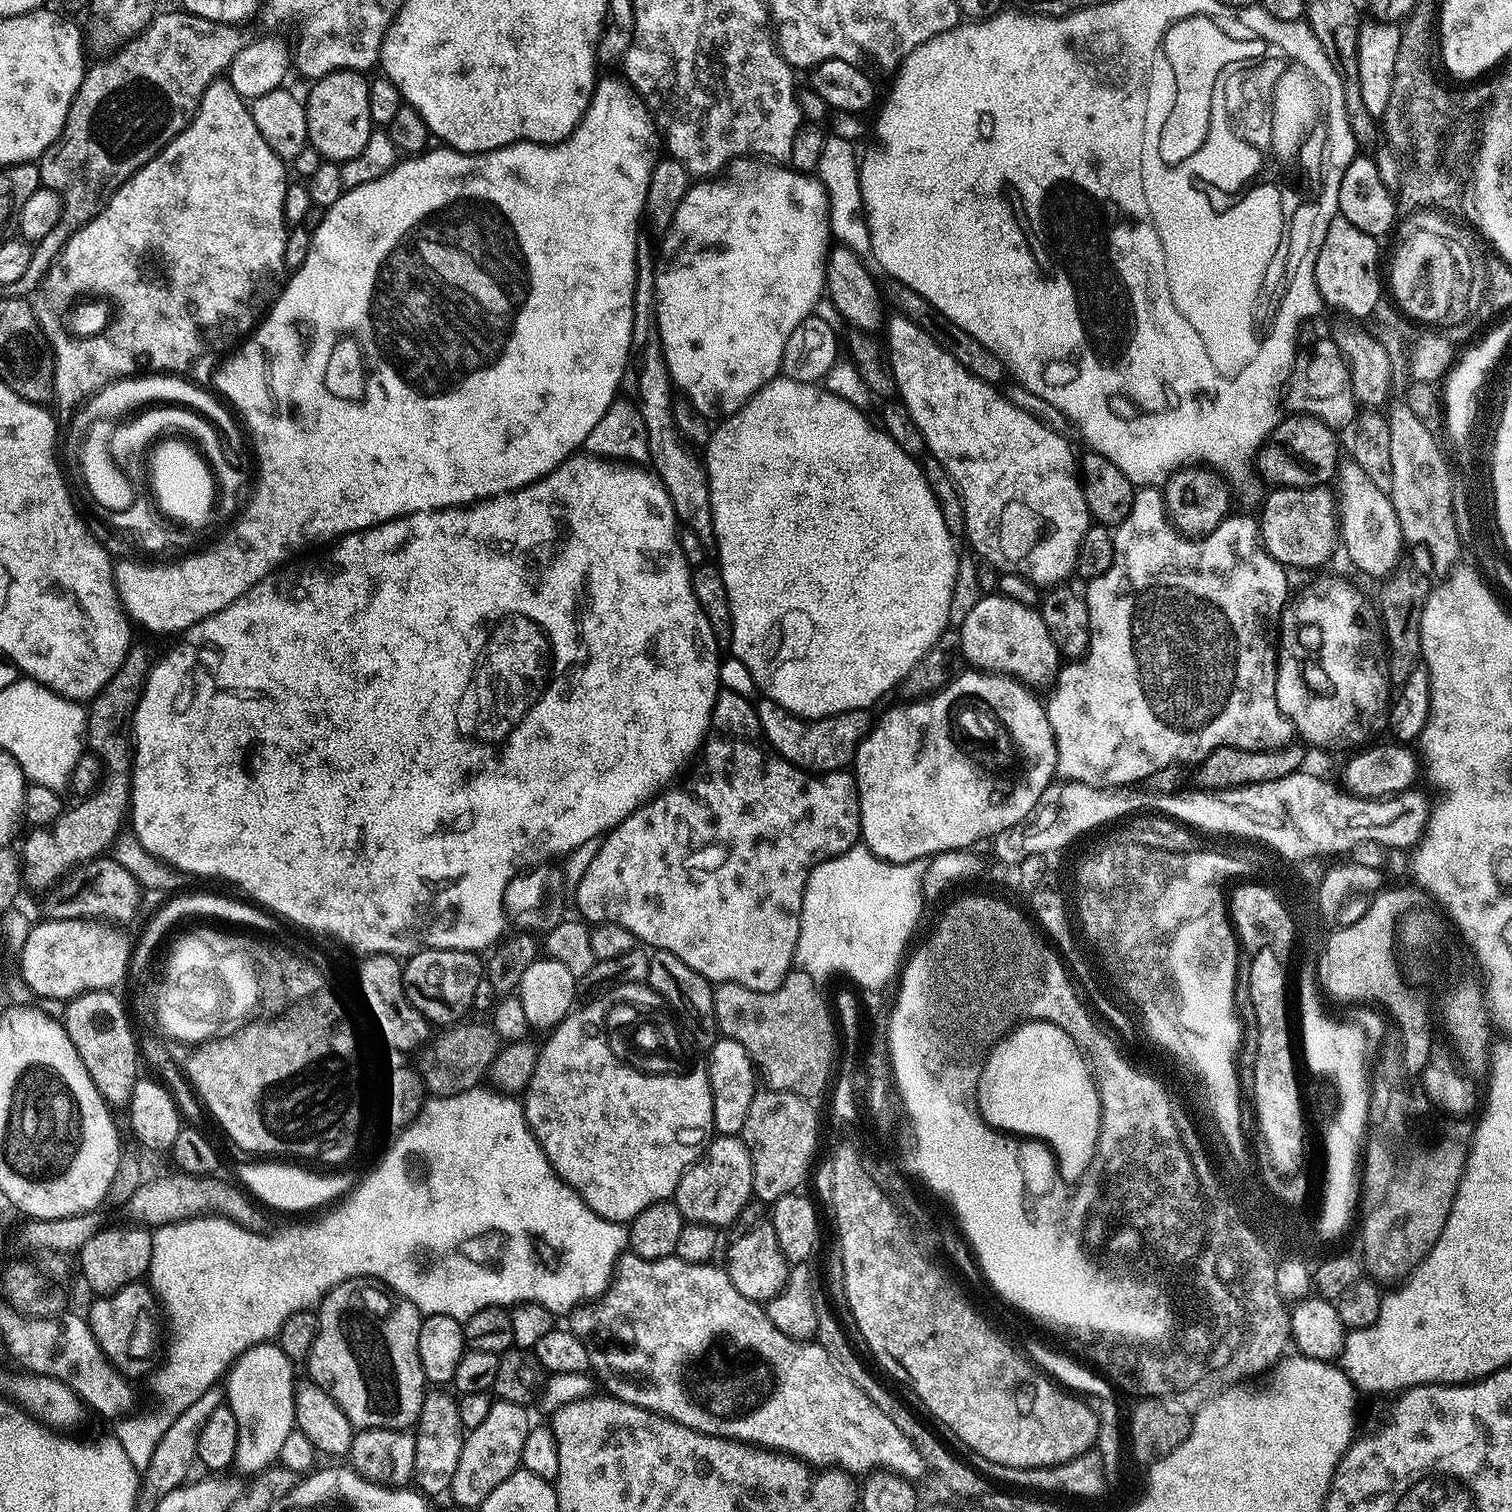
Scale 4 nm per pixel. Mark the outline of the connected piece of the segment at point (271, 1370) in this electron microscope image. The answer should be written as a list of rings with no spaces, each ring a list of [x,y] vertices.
[[[269,1342],[256,1344],[250,1350],[243,1352],[226,1373],[226,1384],[228,1380],[226,1406],[234,1414],[238,1426],[235,1463],[238,1468],[240,1464],[241,1473],[260,1474],[265,1469],[273,1467],[280,1459],[280,1451],[286,1442],[286,1437],[296,1428],[294,1406],[296,1405],[295,1391],[298,1387],[298,1379],[296,1380],[296,1372],[292,1368],[295,1368],[293,1360],[286,1358],[286,1354],[282,1354],[279,1343]]]

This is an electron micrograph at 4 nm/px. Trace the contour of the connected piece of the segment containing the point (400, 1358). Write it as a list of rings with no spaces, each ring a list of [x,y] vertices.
[[[359,1276],[327,1292],[318,1305],[318,1319],[318,1334],[306,1361],[309,1377],[338,1402],[353,1429],[415,1425],[426,1381],[418,1358],[422,1314],[414,1302],[371,1276]]]

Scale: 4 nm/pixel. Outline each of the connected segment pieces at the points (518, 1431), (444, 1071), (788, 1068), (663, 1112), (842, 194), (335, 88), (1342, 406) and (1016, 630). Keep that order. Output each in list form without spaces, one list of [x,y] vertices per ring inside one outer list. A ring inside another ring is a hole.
[[[496,1398],[486,1413],[486,1419],[480,1425],[467,1429],[450,1489],[450,1497],[458,1507],[479,1510],[488,1495],[520,1467],[522,1445],[526,1442],[530,1427],[528,1412],[529,1409],[523,1404]]]
[[[460,1022],[451,1027],[446,1036],[442,1037],[436,1045],[433,1043],[423,1053],[425,1056],[422,1070],[425,1081],[428,1083],[429,1091],[437,1096],[453,1096],[471,1088],[481,1087],[500,1053],[502,1040],[495,1027],[481,1022],[466,1023]]]
[[[799,970],[789,971],[778,990],[759,992],[741,984],[721,984],[714,992],[714,1014],[716,1027],[727,1039],[738,1042],[748,1052],[753,1065],[758,1069],[769,1089],[777,1092],[793,1092],[796,1096],[813,1098],[824,1092],[834,1076],[834,1065],[838,1060],[838,1028],[834,1023],[834,1012],[820,993],[821,985],[810,974]]]
[[[596,1000],[593,1004],[588,1004],[585,1008],[577,1007],[569,1012],[568,1017],[555,1028],[551,1029],[548,1042],[539,1049],[537,1068],[526,1089],[522,1092],[522,1103],[524,1106],[524,1117],[528,1120],[528,1125],[532,1127],[532,1132],[536,1135],[536,1141],[540,1144],[540,1149],[546,1154],[550,1166],[556,1171],[558,1176],[602,1218],[612,1220],[615,1224],[627,1225],[646,1206],[650,1206],[659,1200],[672,1200],[676,1195],[676,1187],[682,1178],[682,1174],[692,1165],[695,1160],[699,1160],[702,1149],[709,1143],[712,1126],[712,1091],[708,1081],[707,1067],[700,1066],[693,1072],[688,1072],[685,1076],[647,1076],[644,1072],[639,1072],[636,1068],[631,1068],[628,1064],[623,1064],[616,1057],[616,1052],[611,1048],[612,1040],[608,1037],[608,1011],[612,1004],[608,1000]]]
[[[835,134],[823,144],[818,156],[817,177],[828,194],[829,231],[843,247],[854,250],[856,254],[869,257],[872,253],[872,233],[868,228],[864,213],[863,192],[860,186],[860,158],[855,143]]]
[[[345,68],[341,72],[326,74],[321,80],[315,81],[304,100],[306,110],[306,130],[308,143],[318,150],[321,158],[328,162],[343,162],[354,158],[366,146],[366,138],[370,138],[374,127],[370,118],[370,98],[368,97],[368,80],[363,72],[351,72]]]
[[[1335,339],[1319,340],[1310,350],[1297,355],[1292,364],[1292,373],[1288,375],[1282,404],[1289,413],[1313,416],[1333,430],[1341,430],[1352,419],[1357,419],[1358,405],[1356,396],[1352,393],[1348,366],[1340,355],[1340,347],[1336,345]]]
[[[981,595],[978,606],[970,610],[958,631],[963,659],[967,663],[969,660],[973,669],[1015,676],[1029,686],[1037,686],[1047,685],[1062,667],[1058,646],[1054,646],[1054,638],[1050,638],[1050,630],[1046,630],[1046,622],[1042,622],[1039,611],[1009,596]]]

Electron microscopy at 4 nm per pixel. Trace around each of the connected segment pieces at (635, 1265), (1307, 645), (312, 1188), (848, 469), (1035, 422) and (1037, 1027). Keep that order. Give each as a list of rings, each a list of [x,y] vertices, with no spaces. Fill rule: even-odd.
[[[630,1250],[625,1251],[620,1259],[616,1261],[616,1270],[613,1280],[604,1293],[606,1304],[602,1306],[618,1306],[610,1302],[632,1302],[640,1304],[640,1308],[650,1308],[650,1338],[648,1344],[652,1352],[648,1354],[630,1354],[630,1356],[614,1356],[612,1360],[624,1362],[624,1374],[618,1376],[616,1380],[607,1380],[602,1385],[603,1391],[607,1395],[614,1396],[618,1400],[625,1400],[639,1408],[645,1408],[651,1412],[657,1412],[660,1416],[670,1418],[687,1428],[698,1430],[702,1434],[711,1436],[724,1436],[727,1440],[743,1440],[746,1444],[754,1444],[761,1448],[783,1452],[789,1456],[795,1456],[812,1466],[835,1466],[849,1474],[864,1472],[863,1474],[872,1474],[877,1470],[883,1470],[885,1473],[901,1477],[909,1482],[917,1482],[926,1475],[926,1467],[922,1455],[911,1444],[910,1438],[902,1434],[894,1422],[882,1413],[879,1406],[875,1404],[866,1394],[862,1392],[846,1376],[840,1372],[836,1364],[826,1354],[826,1350],[819,1342],[809,1342],[806,1340],[792,1340],[774,1322],[770,1322],[767,1311],[757,1301],[750,1298],[742,1298],[738,1290],[734,1290],[734,1282],[730,1282],[727,1271],[723,1267],[715,1268],[715,1263],[691,1264],[685,1260],[679,1260],[675,1254],[662,1258],[661,1260],[644,1260],[641,1256],[636,1256]]]
[[[1320,576],[1317,580],[1310,581],[1297,596],[1295,593],[1294,599],[1285,607],[1284,614],[1280,618],[1278,663],[1276,665],[1276,697],[1278,698],[1278,706],[1282,710],[1282,714],[1286,714],[1286,718],[1292,723],[1295,735],[1305,745],[1311,746],[1313,744],[1316,748],[1352,748],[1348,750],[1356,750],[1369,742],[1375,741],[1377,739],[1375,736],[1380,731],[1383,733],[1388,727],[1388,709],[1390,707],[1388,688],[1390,689],[1390,681],[1388,679],[1386,637],[1382,617],[1377,605],[1375,603],[1371,604],[1344,576]]]
[[[258,1162],[244,1164],[238,1170],[239,1183],[255,1198],[260,1198],[266,1205],[282,1212],[306,1212],[331,1205],[345,1197],[355,1188],[356,1178],[344,1170],[336,1170],[334,1174],[320,1175],[308,1172],[292,1162]]]
[[[777,378],[761,386],[733,416],[723,417],[713,427],[710,442],[702,452],[702,463],[708,474],[710,506],[712,507],[712,517],[714,518],[714,534],[716,535],[714,551],[716,551],[717,556],[715,559],[718,561],[718,567],[722,574],[722,582],[726,582],[726,594],[730,598],[730,614],[732,615],[730,647],[732,647],[733,654],[740,659],[741,666],[748,671],[749,678],[764,691],[761,693],[767,699],[778,702],[778,706],[790,710],[805,722],[809,720],[821,720],[823,716],[837,716],[843,712],[871,709],[871,704],[878,703],[891,688],[893,691],[899,685],[900,681],[906,678],[906,674],[910,674],[910,670],[914,670],[916,663],[938,642],[940,635],[943,632],[949,631],[950,628],[948,622],[950,618],[950,594],[954,594],[954,578],[958,578],[958,566],[962,559],[961,553],[956,553],[956,544],[952,541],[955,540],[954,534],[946,526],[946,522],[942,518],[942,510],[938,506],[938,502],[926,482],[923,467],[918,463],[917,457],[906,454],[906,450],[902,450],[902,446],[898,446],[898,442],[894,442],[894,438],[890,438],[883,427],[876,425],[875,428],[863,416],[864,414],[861,409],[851,405],[848,401],[844,401],[842,397],[828,391],[824,386],[789,380],[787,378]]]
[[[898,314],[898,316],[889,315],[887,317],[887,328],[886,349],[889,361],[892,363],[893,376],[896,379],[896,392],[899,399],[903,400],[904,405],[910,410],[914,422],[918,422],[918,430],[922,430],[928,443],[927,451],[936,456],[938,462],[942,462],[942,466],[946,466],[950,478],[954,478],[954,482],[960,488],[960,497],[964,500],[964,532],[966,537],[968,536],[969,542],[972,543],[973,550],[977,552],[975,555],[983,563],[994,565],[1001,573],[1014,572],[1017,576],[1024,576],[1027,580],[1032,580],[1037,586],[1063,585],[1067,581],[1064,579],[1075,573],[1078,546],[1082,546],[1082,534],[1086,534],[1090,523],[1086,498],[1080,489],[1078,456],[1077,453],[1072,453],[1072,448],[1068,445],[1071,444],[1069,437],[1060,436],[1054,430],[1047,428],[1038,418],[1026,414],[1026,410],[1019,408],[1005,393],[1003,396],[999,387],[982,382],[982,378],[970,374],[970,370],[966,370],[966,366],[962,366],[962,362],[955,360],[941,341],[939,344],[928,333],[929,329],[925,325],[916,323],[905,314]]]
[[[1030,1020],[1027,1024],[1012,1029],[1004,1039],[999,1040],[984,1063],[976,1091],[976,1101],[984,1121],[1005,1134],[1015,1134],[1020,1138],[1031,1138],[1048,1144],[1052,1141],[1052,1134],[1048,1134],[1048,1128],[1060,1128],[1056,1132],[1060,1132],[1062,1160],[1066,1162],[1062,1166],[1065,1168],[1065,1182],[1074,1178],[1075,1173],[1081,1173],[1082,1170],[1086,1170],[1086,1166],[1090,1166],[1094,1142],[1097,1141],[1099,1094],[1096,1092],[1096,1082],[1089,1065],[1076,1049],[1075,1043],[1057,1024],[1045,1020]]]

